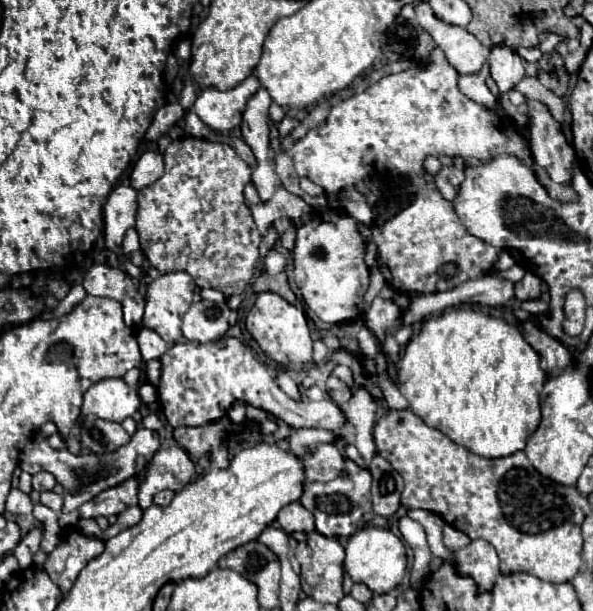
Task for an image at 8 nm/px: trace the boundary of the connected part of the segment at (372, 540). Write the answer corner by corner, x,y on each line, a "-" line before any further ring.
363,528
355,536
349,538
345,546
347,558
345,558
345,572
355,584
365,584
375,594
391,592
399,586
401,576
407,570
407,554
405,544
401,538
397,538
393,532
383,528

